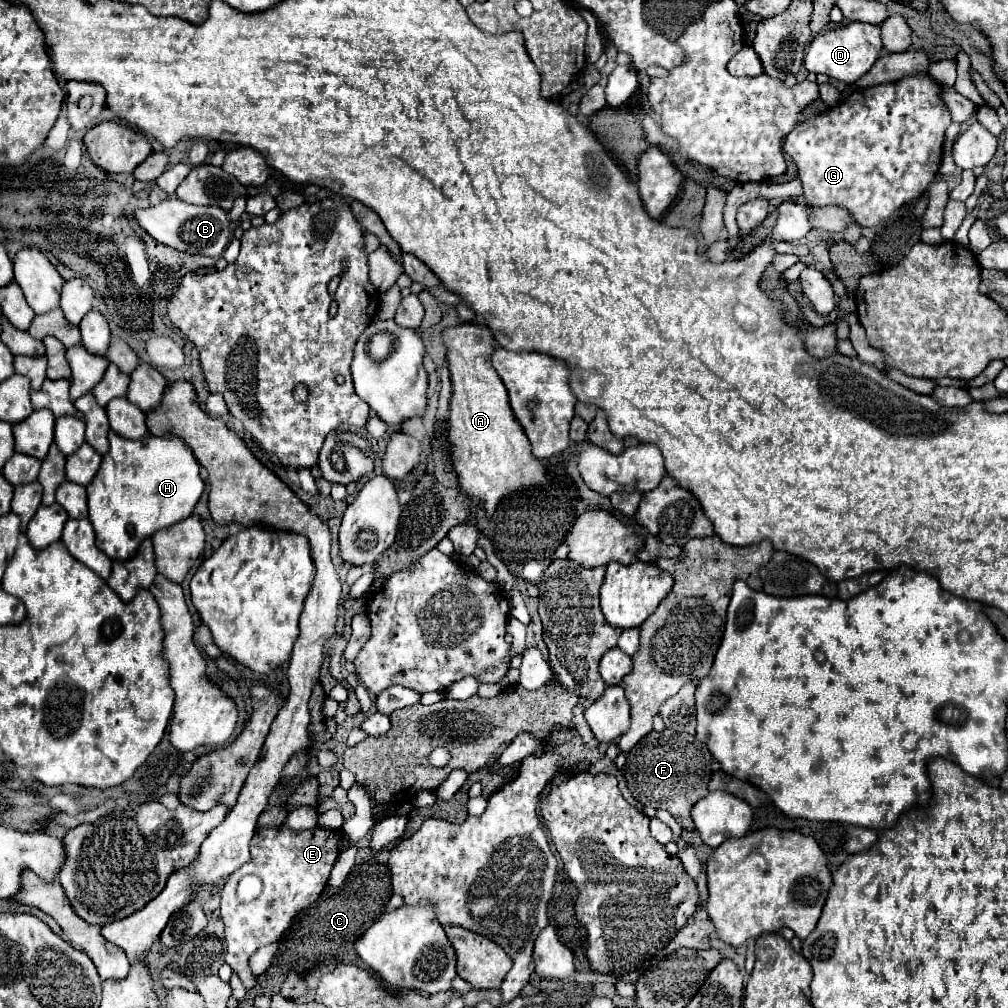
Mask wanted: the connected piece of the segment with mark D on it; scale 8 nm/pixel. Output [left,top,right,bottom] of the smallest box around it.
[804,23,882,83]

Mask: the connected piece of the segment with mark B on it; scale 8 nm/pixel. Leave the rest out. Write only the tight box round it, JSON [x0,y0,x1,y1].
[134,197,230,257]

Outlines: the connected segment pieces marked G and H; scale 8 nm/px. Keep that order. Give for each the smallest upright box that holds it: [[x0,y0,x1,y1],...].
[[784,73,950,227],[86,431,204,561]]

